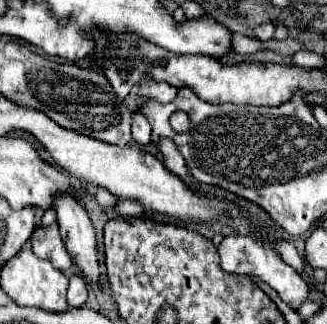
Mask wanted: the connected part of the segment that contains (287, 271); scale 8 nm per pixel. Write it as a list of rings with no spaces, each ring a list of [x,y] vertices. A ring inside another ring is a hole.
[[[226,236],[220,246],[218,246],[218,256],[220,256],[220,266],[226,274],[238,274],[238,276],[248,276],[252,280],[262,280],[270,288],[274,288],[280,298],[290,306],[298,308],[302,302],[308,300],[310,286],[300,278],[300,274],[282,262],[282,258],[268,246],[262,246],[260,242],[248,238],[248,236]]]

